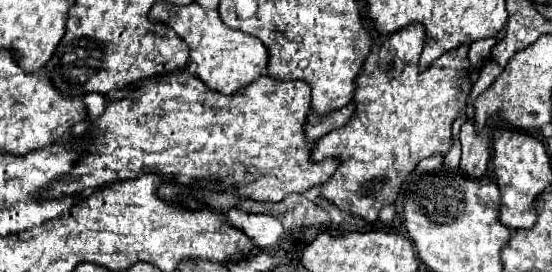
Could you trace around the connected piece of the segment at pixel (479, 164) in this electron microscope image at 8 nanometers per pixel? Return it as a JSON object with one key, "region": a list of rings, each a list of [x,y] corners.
{"region":[[[468,120],[466,124],[462,124],[460,144],[462,144],[460,172],[470,178],[482,178],[486,172],[486,160],[490,158],[488,128],[482,134],[478,134],[474,130],[474,122]]]}

